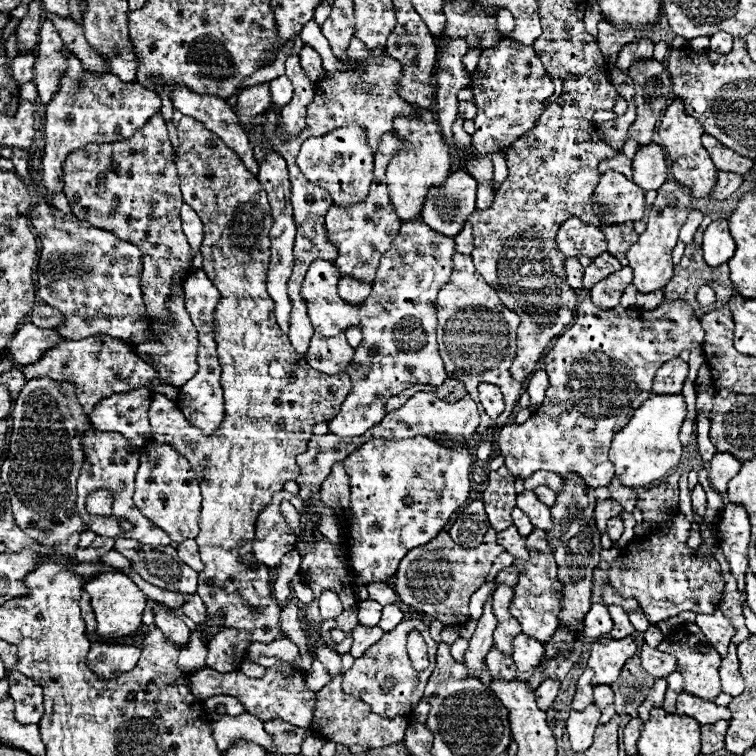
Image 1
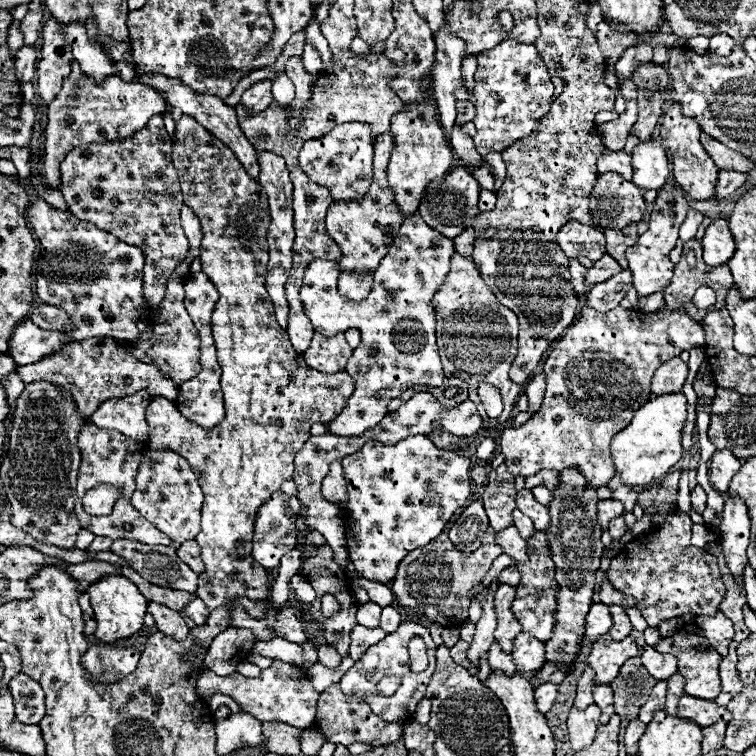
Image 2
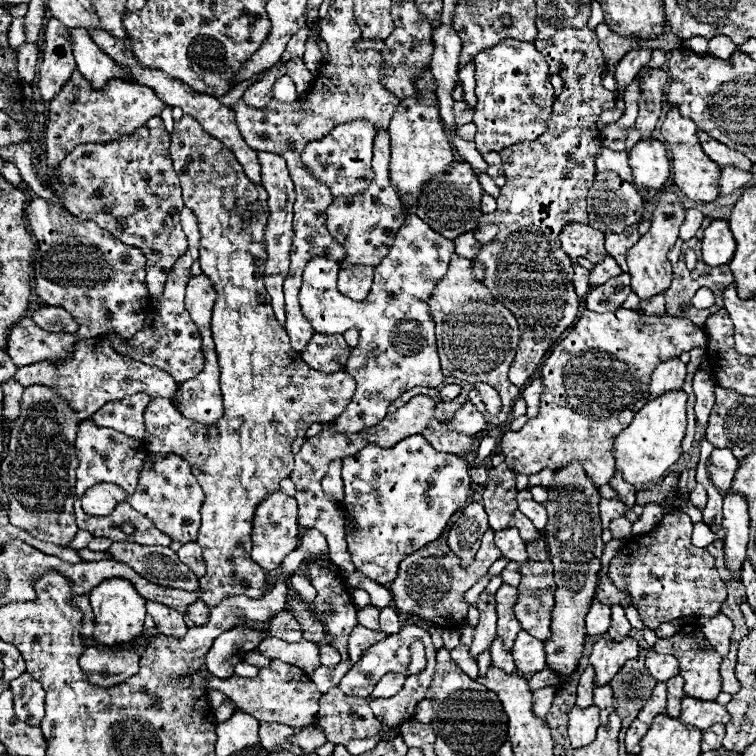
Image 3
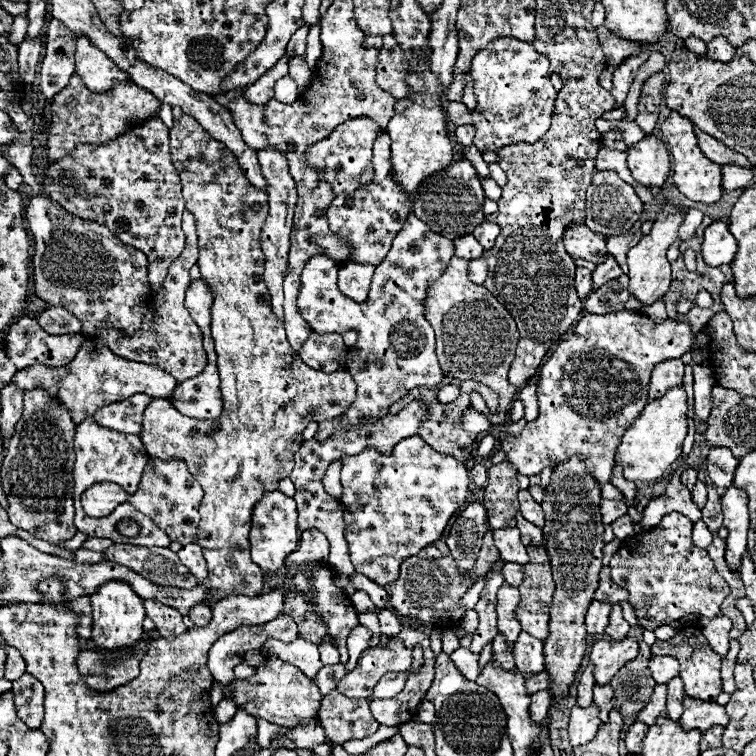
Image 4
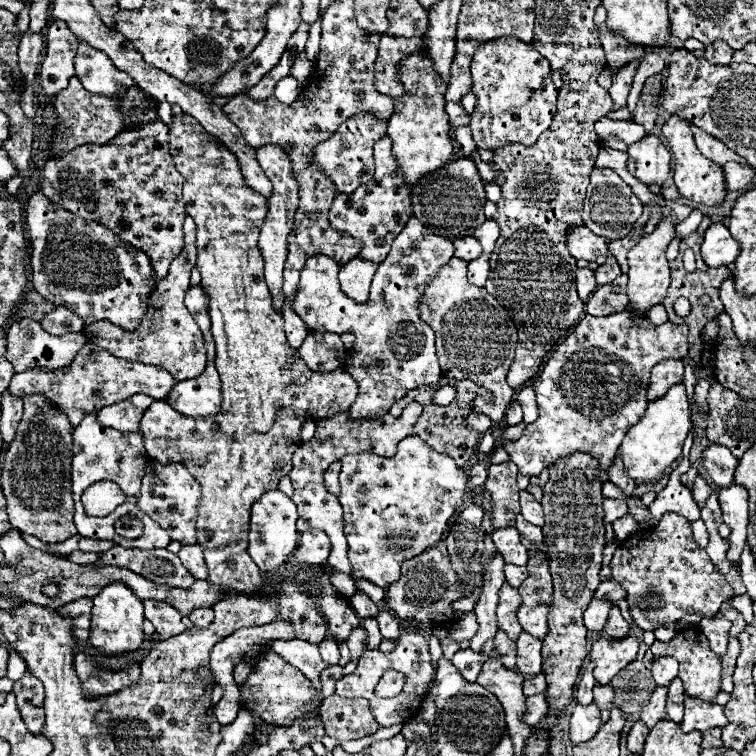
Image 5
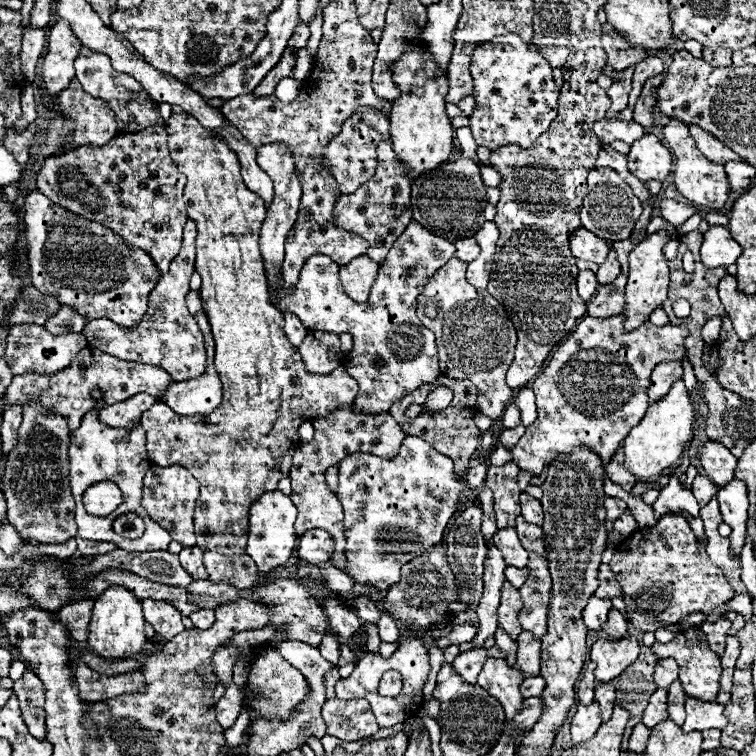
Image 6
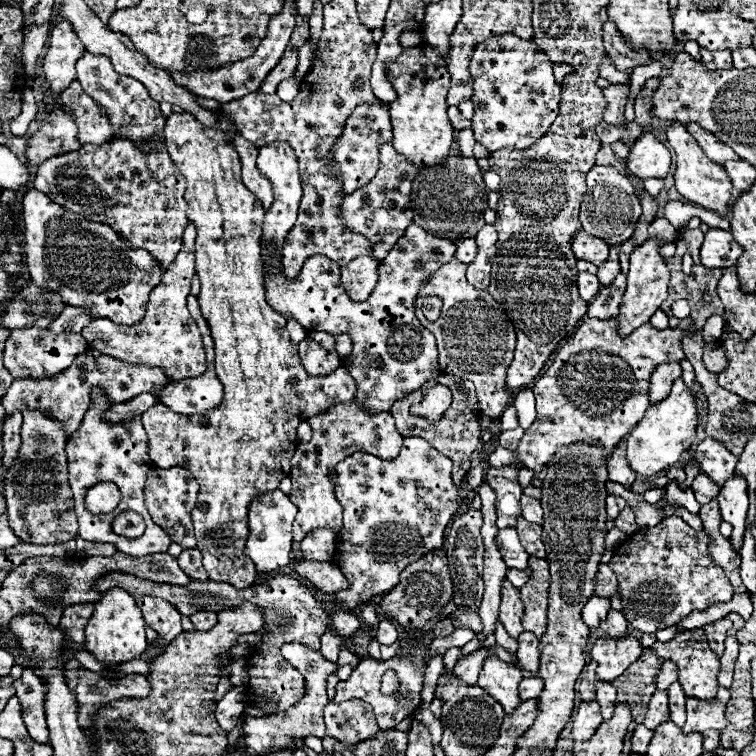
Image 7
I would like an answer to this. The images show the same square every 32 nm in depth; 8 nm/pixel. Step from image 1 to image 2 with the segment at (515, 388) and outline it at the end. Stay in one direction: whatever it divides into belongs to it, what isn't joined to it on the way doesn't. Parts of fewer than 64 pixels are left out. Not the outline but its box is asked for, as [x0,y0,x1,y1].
[432,254,522,428]

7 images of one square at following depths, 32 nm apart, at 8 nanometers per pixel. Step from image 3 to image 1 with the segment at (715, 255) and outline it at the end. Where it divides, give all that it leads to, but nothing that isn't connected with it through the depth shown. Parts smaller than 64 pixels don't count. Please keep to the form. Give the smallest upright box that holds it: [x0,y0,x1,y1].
[704,220,734,266]

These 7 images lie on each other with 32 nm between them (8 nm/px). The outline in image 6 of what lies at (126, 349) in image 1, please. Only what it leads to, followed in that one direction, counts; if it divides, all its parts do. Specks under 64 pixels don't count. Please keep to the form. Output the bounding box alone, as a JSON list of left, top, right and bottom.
[4,346,172,432]

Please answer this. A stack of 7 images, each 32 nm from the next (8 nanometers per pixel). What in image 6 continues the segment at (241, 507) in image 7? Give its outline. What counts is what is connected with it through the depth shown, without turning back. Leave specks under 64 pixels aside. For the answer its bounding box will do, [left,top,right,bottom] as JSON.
[142,114,358,590]

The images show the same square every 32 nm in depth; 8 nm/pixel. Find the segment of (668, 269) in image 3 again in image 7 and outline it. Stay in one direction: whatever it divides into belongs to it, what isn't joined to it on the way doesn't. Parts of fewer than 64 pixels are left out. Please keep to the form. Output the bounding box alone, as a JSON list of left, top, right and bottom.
[616,240,670,336]

